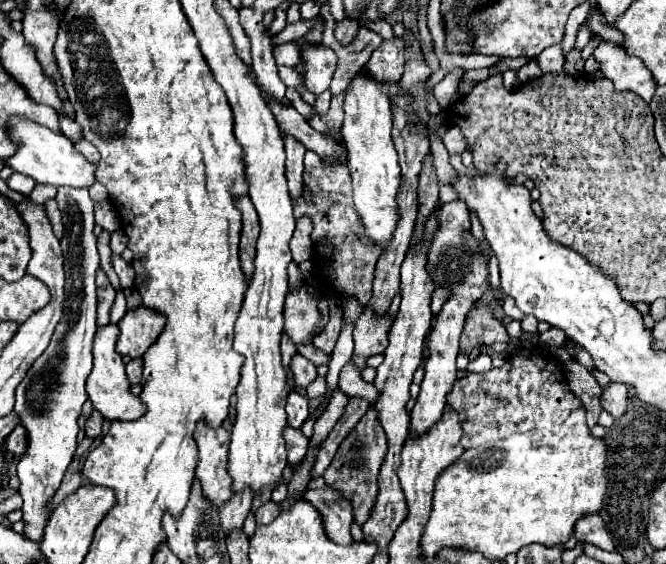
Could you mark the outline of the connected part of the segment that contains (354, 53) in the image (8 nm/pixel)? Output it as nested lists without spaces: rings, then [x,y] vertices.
[[[326,4],[320,8],[320,15],[327,20],[325,22],[325,28],[323,28],[323,36],[321,36],[321,44],[323,46],[329,46],[335,50],[339,62],[337,62],[337,70],[333,74],[333,82],[331,82],[331,92],[333,94],[339,94],[343,92],[349,82],[353,80],[353,76],[357,74],[357,70],[361,70],[371,52],[381,44],[381,36],[373,30],[367,30],[367,26],[361,26],[355,40],[349,44],[349,46],[341,46],[334,36],[335,20],[329,11],[329,5]]]

